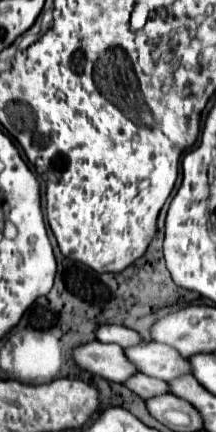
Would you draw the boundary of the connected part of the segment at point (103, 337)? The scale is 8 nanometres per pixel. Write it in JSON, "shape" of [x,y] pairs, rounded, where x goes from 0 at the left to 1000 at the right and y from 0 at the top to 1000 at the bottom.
{"shape":[[[468,752],[449,762],[449,785],[477,794],[542,794],[560,803],[606,803],[625,794],[653,794],[644,775],[569,752]]]}

